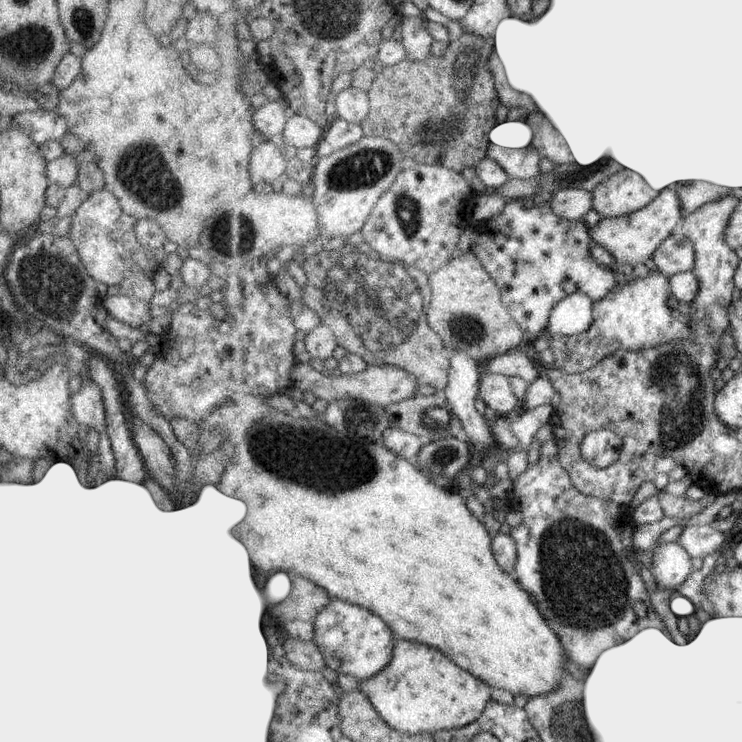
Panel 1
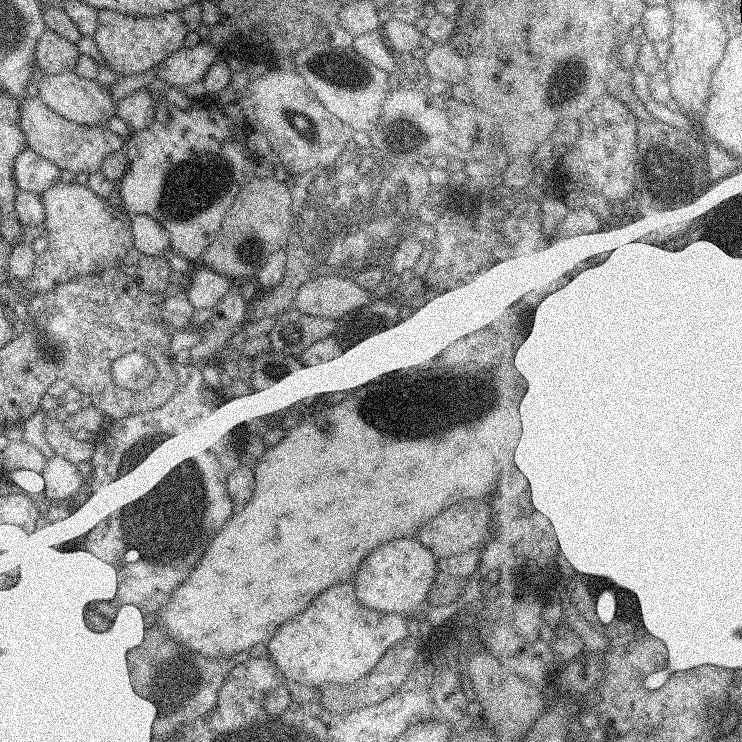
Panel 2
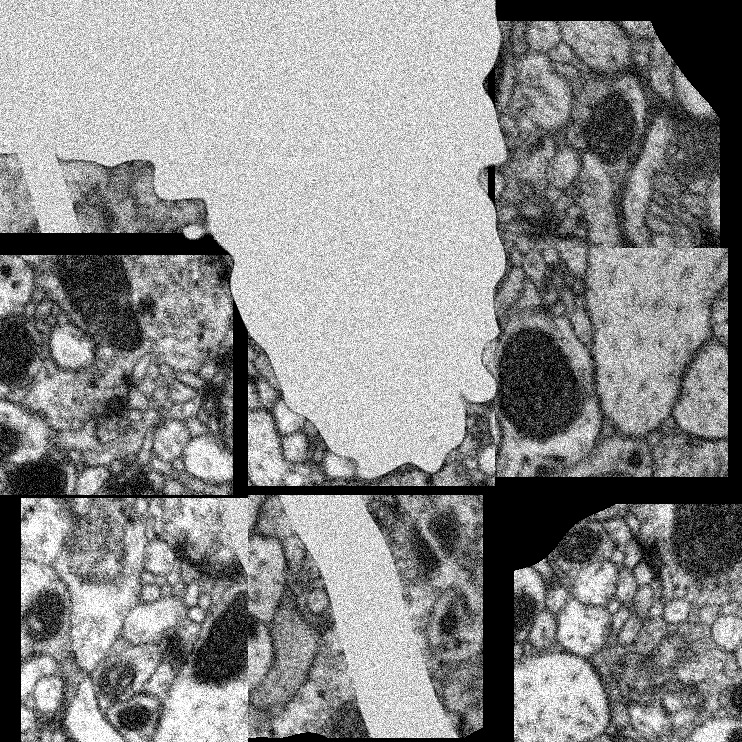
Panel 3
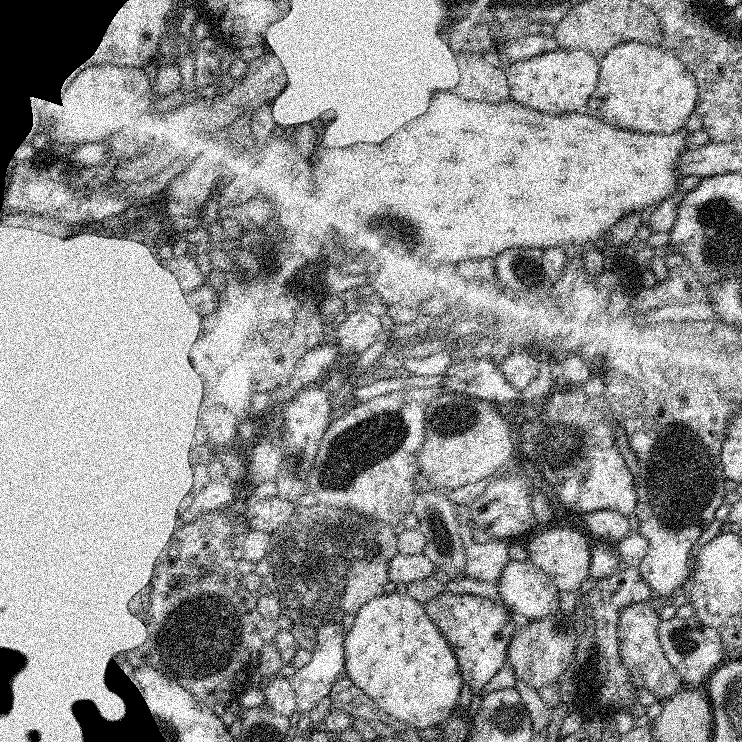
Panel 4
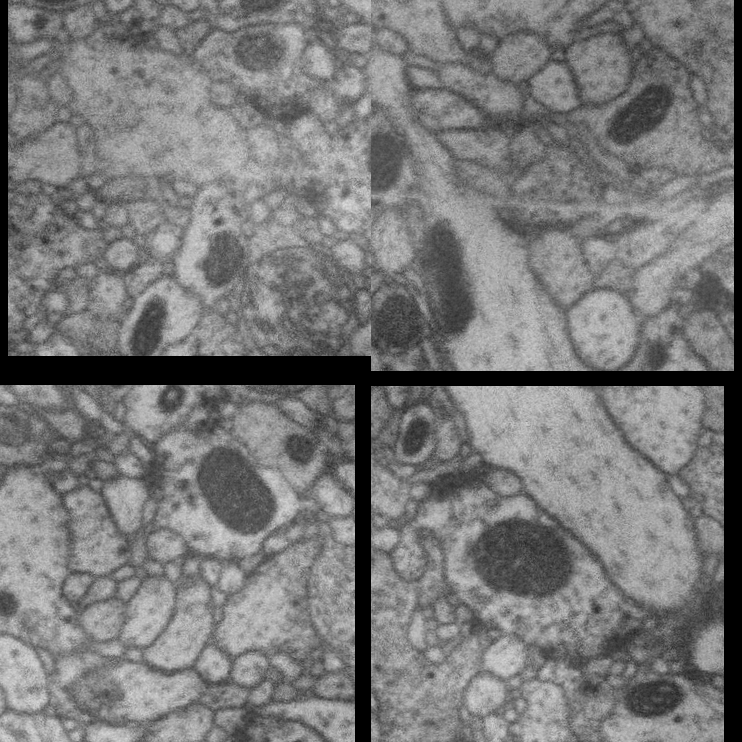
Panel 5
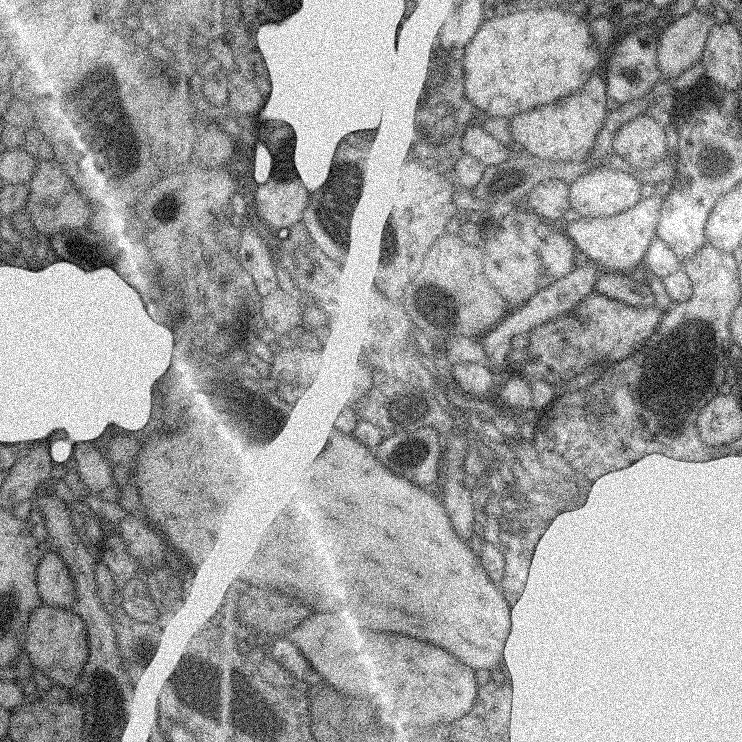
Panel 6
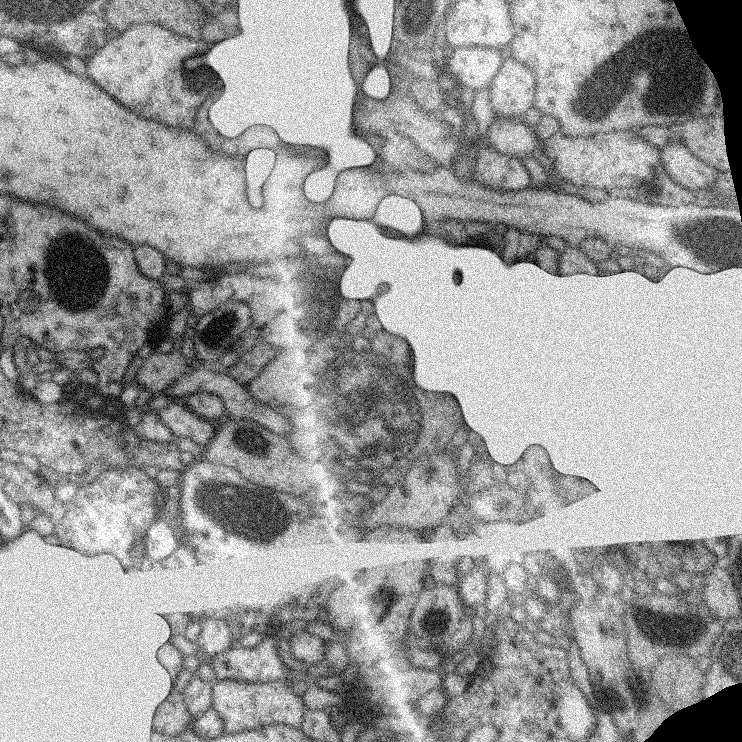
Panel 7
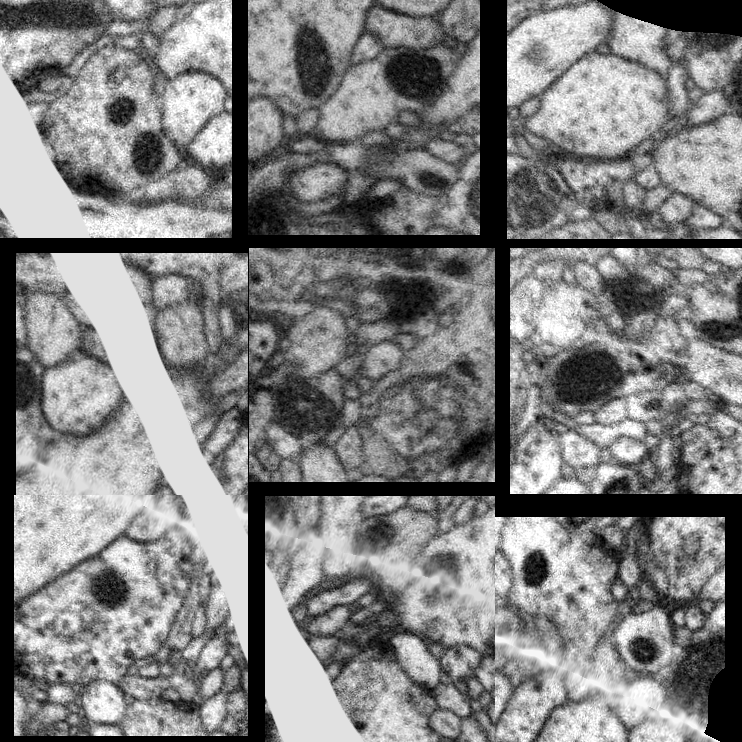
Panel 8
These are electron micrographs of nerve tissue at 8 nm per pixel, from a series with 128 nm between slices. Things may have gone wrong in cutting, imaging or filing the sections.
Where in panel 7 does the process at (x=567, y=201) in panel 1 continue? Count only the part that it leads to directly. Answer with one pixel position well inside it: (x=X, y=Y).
(x=215, y=637)

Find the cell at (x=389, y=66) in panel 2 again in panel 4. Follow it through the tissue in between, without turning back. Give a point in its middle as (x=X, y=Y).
(x=266, y=516)

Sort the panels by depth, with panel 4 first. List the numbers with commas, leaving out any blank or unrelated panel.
4, 6, 3, 1, 2, 5, 7, 8

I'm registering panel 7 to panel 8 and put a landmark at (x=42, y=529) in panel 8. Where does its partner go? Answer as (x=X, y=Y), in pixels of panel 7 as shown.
(x=80, y=176)

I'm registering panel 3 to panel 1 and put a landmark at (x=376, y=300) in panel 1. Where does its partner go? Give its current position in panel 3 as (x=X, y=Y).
(x=97, y=551)

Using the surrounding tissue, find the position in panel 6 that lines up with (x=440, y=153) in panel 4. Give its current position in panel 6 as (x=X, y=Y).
(x=279, y=536)

